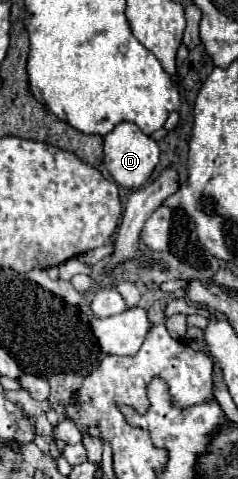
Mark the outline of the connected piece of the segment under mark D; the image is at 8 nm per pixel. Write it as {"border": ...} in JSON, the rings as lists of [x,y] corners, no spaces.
{"border":[[[126,121],[118,123],[104,137],[104,165],[110,171],[110,175],[114,177],[114,181],[122,187],[140,189],[152,175],[154,167],[158,165],[158,157],[160,157],[158,143],[150,135],[142,133],[138,129],[138,125],[134,125],[134,123],[126,123]]]}

